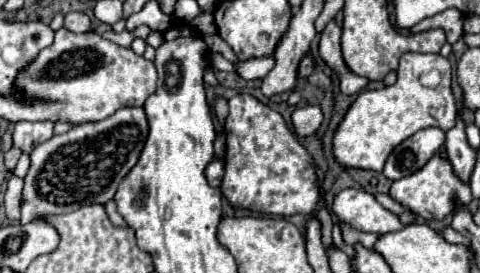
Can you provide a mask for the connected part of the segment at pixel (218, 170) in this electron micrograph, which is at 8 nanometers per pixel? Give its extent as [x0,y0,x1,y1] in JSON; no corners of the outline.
[206,159,224,185]

